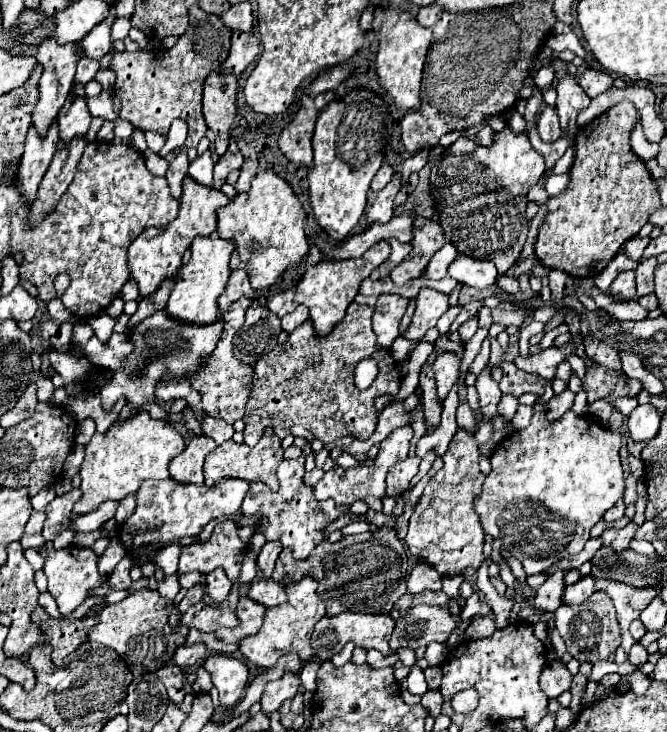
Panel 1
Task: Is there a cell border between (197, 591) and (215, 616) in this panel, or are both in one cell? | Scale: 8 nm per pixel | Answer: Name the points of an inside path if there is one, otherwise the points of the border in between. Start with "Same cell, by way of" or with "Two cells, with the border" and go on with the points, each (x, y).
Two cells, with the border (182, 614), (184, 614), (192, 605), (195, 605), (196, 603), (203, 601)

